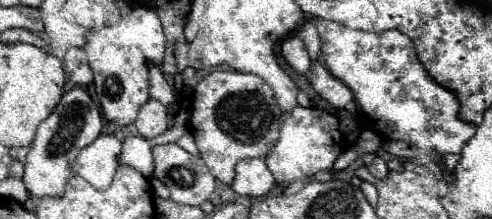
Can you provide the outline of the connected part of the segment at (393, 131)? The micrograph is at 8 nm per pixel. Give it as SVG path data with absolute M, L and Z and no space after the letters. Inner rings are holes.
M318 19L316 21L320 39L322 39L322 55L320 59L326 63L328 71L344 81L352 93L360 109L372 117L376 123L376 129L386 135L388 139L402 139L410 145L422 147L422 149L436 149L438 153L460 153L462 147L474 137L476 127L472 123L464 123L458 119L458 101L454 93L446 91L444 87L436 85L432 77L424 71L420 65L412 41L400 33L400 31L384 31L384 33L368 33L368 31L356 31L350 27L344 27L334 21Z

